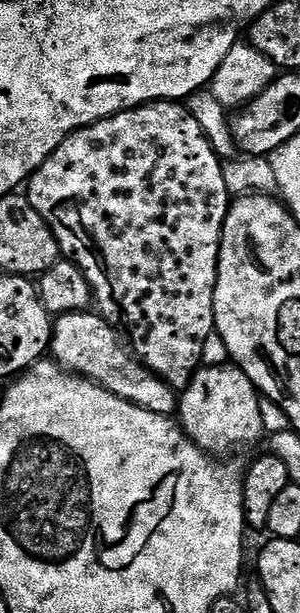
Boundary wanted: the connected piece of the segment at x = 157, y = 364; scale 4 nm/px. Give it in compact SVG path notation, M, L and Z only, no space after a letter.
M158 101L112 115L103 121L92 123L90 127L80 127L74 135L68 135L59 145L59 149L55 149L55 153L51 153L51 157L47 157L41 168L27 180L27 194L31 205L35 205L39 217L43 217L43 221L47 221L47 225L55 233L62 256L68 262L74 263L83 273L83 277L87 277L89 287L93 290L96 310L106 321L120 328L127 339L129 334L128 342L134 356L145 364L147 370L174 389L185 389L188 386L194 372L202 366L203 345L207 345L207 337L215 333L213 322L219 249L231 202L222 164L222 160L207 141L199 121L195 121L188 109L177 101Z

